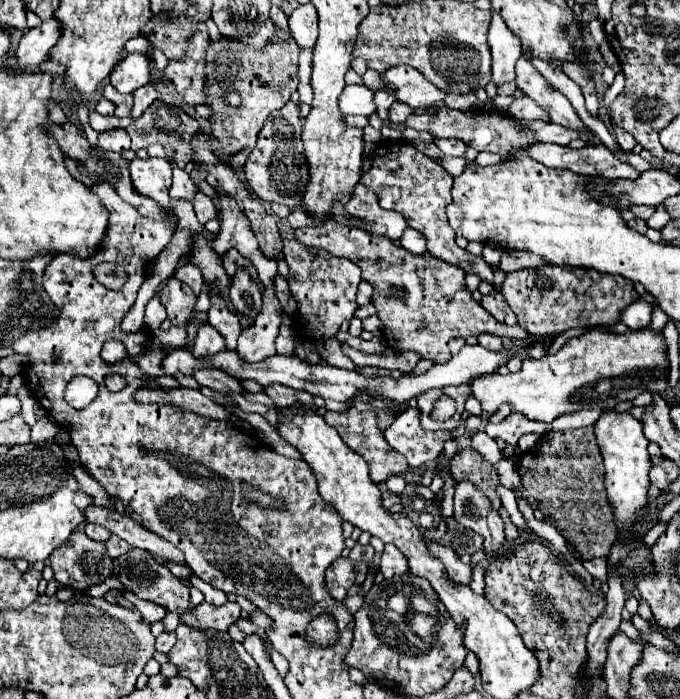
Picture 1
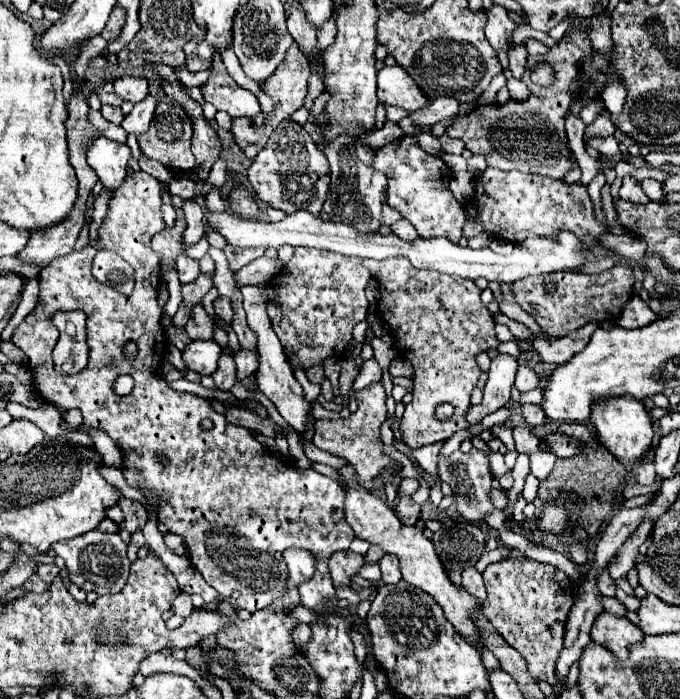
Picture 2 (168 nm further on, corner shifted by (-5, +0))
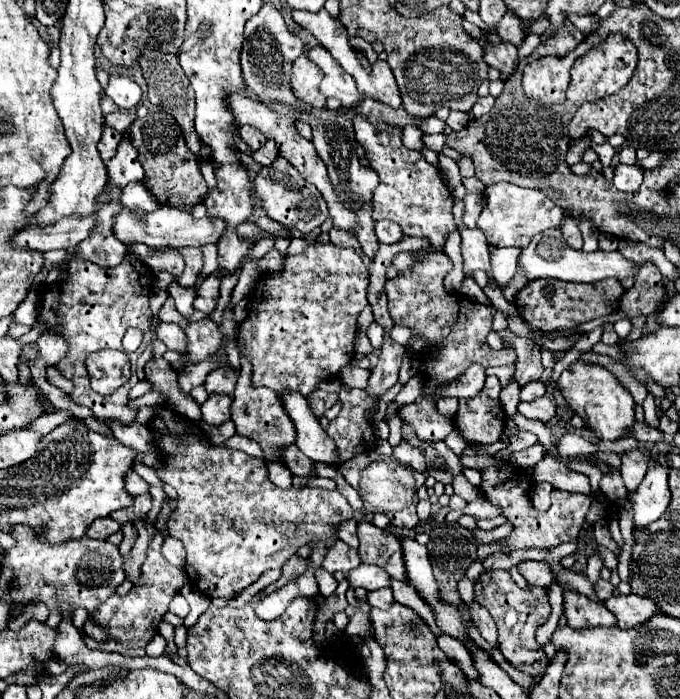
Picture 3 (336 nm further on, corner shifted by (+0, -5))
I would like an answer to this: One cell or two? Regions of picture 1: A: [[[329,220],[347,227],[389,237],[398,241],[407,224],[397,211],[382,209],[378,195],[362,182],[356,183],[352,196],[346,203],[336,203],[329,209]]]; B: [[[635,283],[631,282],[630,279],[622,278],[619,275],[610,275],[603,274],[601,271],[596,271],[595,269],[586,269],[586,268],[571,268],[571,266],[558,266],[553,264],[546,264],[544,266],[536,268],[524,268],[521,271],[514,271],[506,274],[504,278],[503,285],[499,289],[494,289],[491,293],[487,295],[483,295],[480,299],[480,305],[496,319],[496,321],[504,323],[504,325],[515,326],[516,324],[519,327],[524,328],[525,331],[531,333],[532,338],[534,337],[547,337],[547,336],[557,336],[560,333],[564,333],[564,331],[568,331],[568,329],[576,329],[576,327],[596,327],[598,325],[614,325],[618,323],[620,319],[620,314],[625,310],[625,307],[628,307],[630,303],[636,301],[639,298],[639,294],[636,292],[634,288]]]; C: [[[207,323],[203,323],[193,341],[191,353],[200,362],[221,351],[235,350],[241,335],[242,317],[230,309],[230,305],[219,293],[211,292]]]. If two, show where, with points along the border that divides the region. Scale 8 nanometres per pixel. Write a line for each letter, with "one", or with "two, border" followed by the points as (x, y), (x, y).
A: one
B: two, border (499, 289), (508, 307), (514, 313), (517, 323)
C: two, border (207, 323), (221, 336), (227, 349)

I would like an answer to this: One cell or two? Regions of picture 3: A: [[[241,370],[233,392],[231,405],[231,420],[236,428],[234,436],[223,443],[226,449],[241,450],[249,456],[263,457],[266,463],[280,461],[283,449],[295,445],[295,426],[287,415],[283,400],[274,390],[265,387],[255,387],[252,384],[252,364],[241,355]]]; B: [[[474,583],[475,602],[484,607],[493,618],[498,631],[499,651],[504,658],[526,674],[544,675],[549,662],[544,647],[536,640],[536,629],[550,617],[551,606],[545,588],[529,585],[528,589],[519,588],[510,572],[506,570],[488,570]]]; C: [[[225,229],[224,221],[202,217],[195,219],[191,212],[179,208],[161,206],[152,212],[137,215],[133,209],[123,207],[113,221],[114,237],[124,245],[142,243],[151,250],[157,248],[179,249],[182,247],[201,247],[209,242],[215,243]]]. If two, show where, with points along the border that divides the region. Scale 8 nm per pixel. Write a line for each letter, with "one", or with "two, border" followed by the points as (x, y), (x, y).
A: two, border (235, 434), (245, 435), (252, 439), (259, 446), (261, 455)
B: one
C: one

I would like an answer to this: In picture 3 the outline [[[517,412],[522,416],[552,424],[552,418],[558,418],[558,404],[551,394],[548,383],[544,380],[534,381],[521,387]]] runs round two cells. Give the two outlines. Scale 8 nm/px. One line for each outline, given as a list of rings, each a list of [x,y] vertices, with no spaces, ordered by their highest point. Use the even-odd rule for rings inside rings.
[[[534,381],[525,384],[525,387],[521,387],[519,399],[521,401],[531,401],[540,398],[541,396],[544,396],[549,392],[551,392],[551,390],[546,381]]]
[[[551,392],[531,401],[520,401],[517,410],[528,419],[540,420],[548,425],[552,424],[552,418],[558,418],[557,414],[560,412]]]

